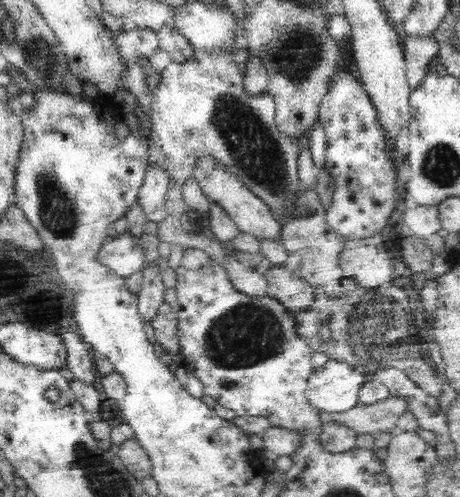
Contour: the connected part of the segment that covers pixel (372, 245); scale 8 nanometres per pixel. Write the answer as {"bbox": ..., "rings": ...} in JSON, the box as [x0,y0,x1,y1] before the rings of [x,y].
{"bbox":[339,234,394,288],"rings":[[[379,234],[345,241],[339,253],[342,275],[361,288],[379,288],[393,280],[394,264]]]}

